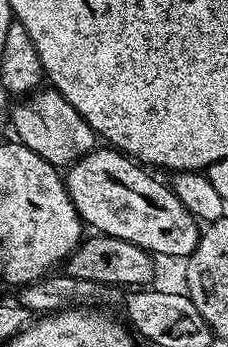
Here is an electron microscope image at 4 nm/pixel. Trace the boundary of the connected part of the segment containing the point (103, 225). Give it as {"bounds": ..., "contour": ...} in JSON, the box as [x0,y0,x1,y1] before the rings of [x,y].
{"bounds":[65,145,201,257],"contour":[[[99,145],[66,168],[65,182],[79,218],[92,232],[124,239],[155,257],[188,257],[198,244],[201,224],[177,201],[164,180],[162,183],[150,174],[154,175],[131,156]]]}

